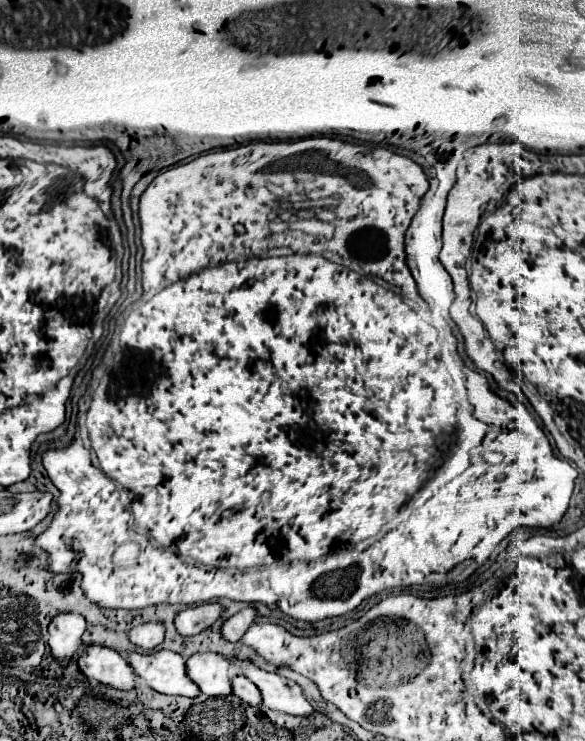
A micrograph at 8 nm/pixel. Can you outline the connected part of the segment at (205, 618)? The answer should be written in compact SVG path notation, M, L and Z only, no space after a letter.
M200 604L200 606L194 606L194 608L182 610L174 618L174 626L176 626L178 634L194 636L194 634L206 630L220 614L222 614L220 604Z

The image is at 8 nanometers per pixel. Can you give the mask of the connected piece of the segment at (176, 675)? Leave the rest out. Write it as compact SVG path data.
M160 650L152 654L130 654L128 664L134 672L156 692L168 696L196 698L200 694L198 684L190 682L186 674L186 660L170 650Z

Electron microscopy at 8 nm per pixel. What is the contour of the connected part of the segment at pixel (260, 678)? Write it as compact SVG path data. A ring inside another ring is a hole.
M232 662L236 668L240 668L240 672L250 678L258 690L262 692L262 700L264 706L268 706L270 710L278 710L290 716L312 716L314 708L310 706L310 702L304 698L302 688L278 674L270 674L264 670L258 670L256 666L252 666L250 662Z

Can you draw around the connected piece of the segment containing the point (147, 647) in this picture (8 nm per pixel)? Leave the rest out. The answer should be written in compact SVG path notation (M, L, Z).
M146 622L130 630L130 642L142 648L144 652L152 652L164 640L164 626L160 622Z

